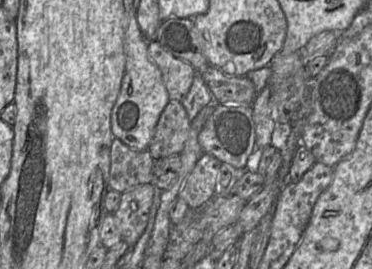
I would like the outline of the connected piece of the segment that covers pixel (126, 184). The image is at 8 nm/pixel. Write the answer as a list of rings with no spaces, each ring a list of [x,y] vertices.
[[[114,138],[110,150],[109,190],[104,205],[109,213],[117,210],[121,193],[146,183],[152,183],[154,159],[149,150],[137,151],[118,138]]]

